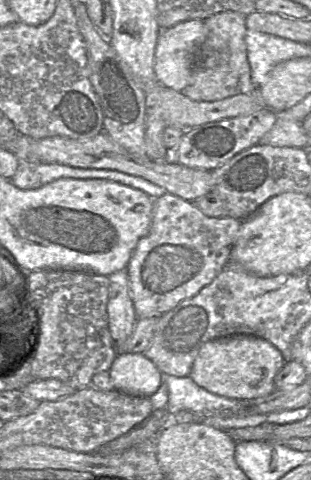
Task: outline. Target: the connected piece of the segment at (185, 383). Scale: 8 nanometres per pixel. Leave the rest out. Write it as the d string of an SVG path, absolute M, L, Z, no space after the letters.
M163 375L163 382L168 389L169 399L166 408L170 413L192 411L204 415L219 414L219 411L228 410L237 401L241 401L208 392L198 386L189 376Z

